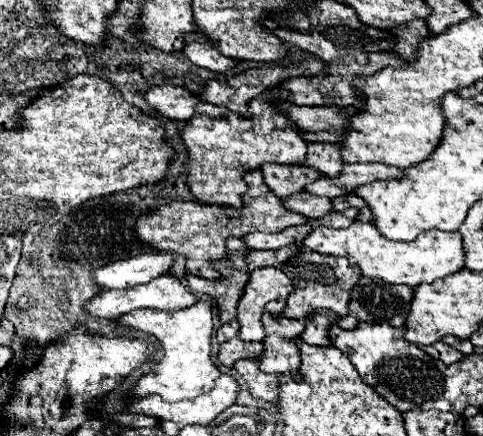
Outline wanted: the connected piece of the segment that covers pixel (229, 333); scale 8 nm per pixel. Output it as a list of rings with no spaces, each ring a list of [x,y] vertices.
[[[232,321],[230,325],[222,325],[218,329],[218,341],[220,343],[226,343],[226,341],[230,341],[236,335],[238,335],[238,321]]]

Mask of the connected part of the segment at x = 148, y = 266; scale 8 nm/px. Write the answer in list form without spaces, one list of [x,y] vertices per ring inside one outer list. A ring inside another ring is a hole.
[[[142,253],[96,269],[94,279],[104,289],[130,289],[136,285],[150,283],[152,279],[168,273],[174,261],[176,257],[172,253]]]

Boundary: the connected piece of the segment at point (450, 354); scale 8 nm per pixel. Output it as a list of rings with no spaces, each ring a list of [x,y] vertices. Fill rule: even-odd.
[[[444,341],[434,343],[434,345],[430,345],[430,347],[422,347],[422,349],[424,349],[428,355],[432,355],[432,357],[436,357],[436,359],[444,361],[446,365],[458,363],[458,361],[464,357],[464,353],[462,353],[462,351],[458,351],[458,349],[450,347],[450,345],[446,345]]]

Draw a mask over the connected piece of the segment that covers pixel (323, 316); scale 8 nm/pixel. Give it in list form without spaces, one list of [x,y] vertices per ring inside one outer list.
[[[316,311],[310,317],[306,317],[306,331],[302,333],[306,343],[312,345],[332,345],[332,341],[328,339],[328,331],[330,327],[336,325],[340,317],[334,311]]]

